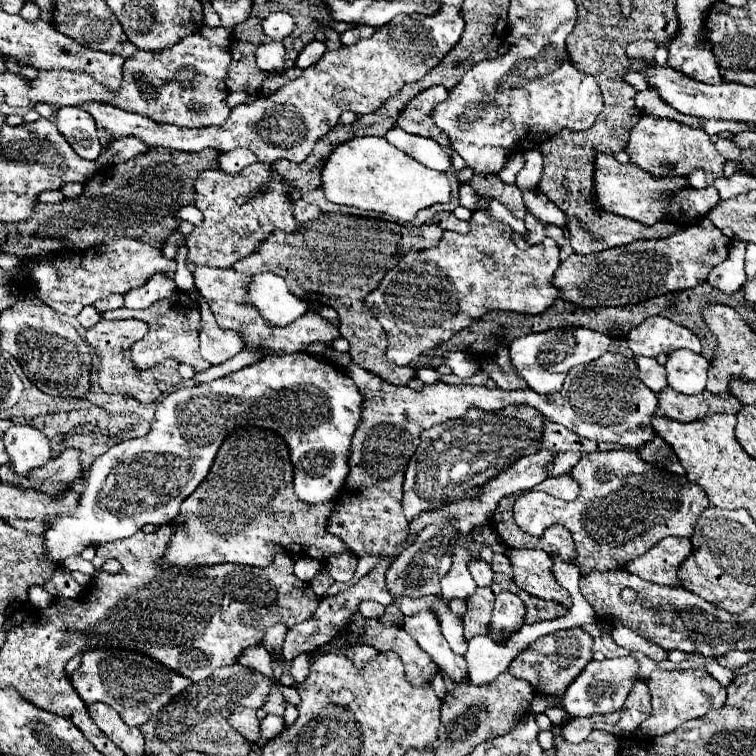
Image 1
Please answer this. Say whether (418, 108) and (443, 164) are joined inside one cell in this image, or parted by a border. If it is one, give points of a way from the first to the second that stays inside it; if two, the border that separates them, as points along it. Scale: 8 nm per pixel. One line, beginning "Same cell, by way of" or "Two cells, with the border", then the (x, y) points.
Two cells, with the border (396, 126), (403, 129), (403, 131), (407, 131), (407, 133), (434, 139), (439, 145), (442, 145), (449, 151)

